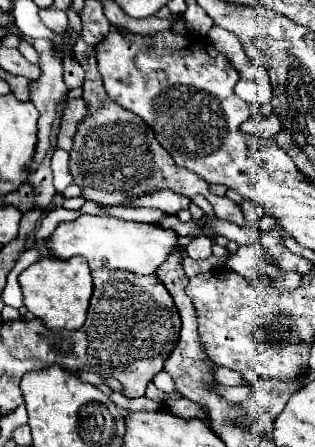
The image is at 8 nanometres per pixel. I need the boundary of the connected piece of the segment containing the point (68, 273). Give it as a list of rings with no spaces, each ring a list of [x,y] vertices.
[[[46,258],[28,266],[20,274],[20,286],[24,294],[24,306],[36,318],[40,318],[50,330],[78,330],[86,322],[88,304],[92,296],[92,276],[86,260],[70,258]]]

